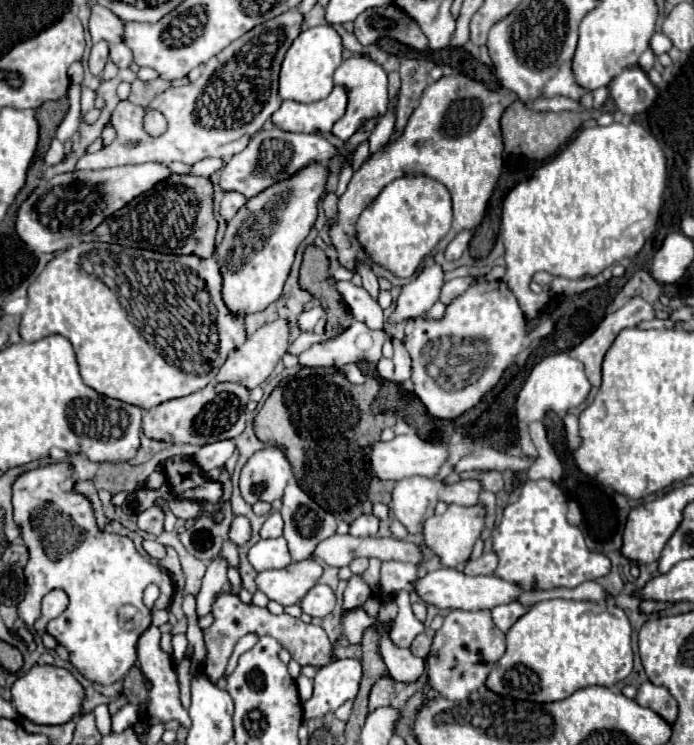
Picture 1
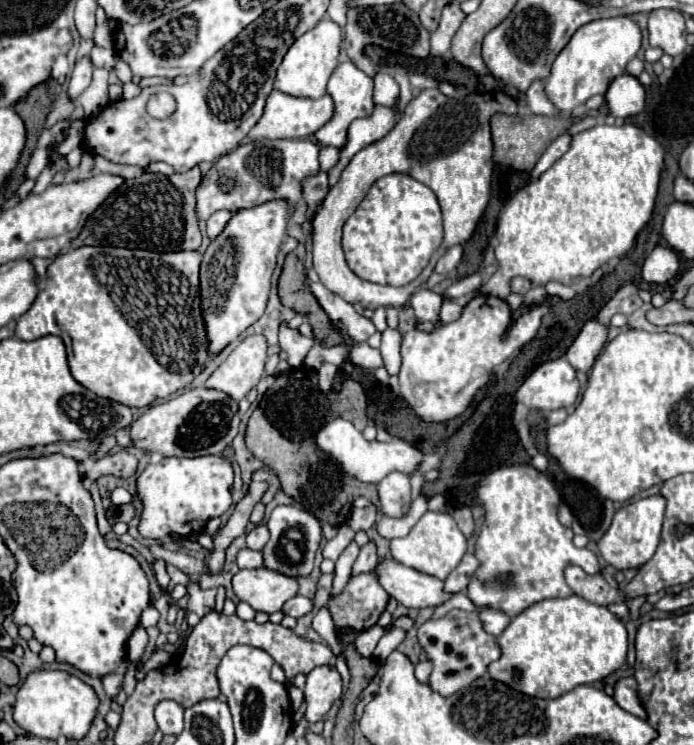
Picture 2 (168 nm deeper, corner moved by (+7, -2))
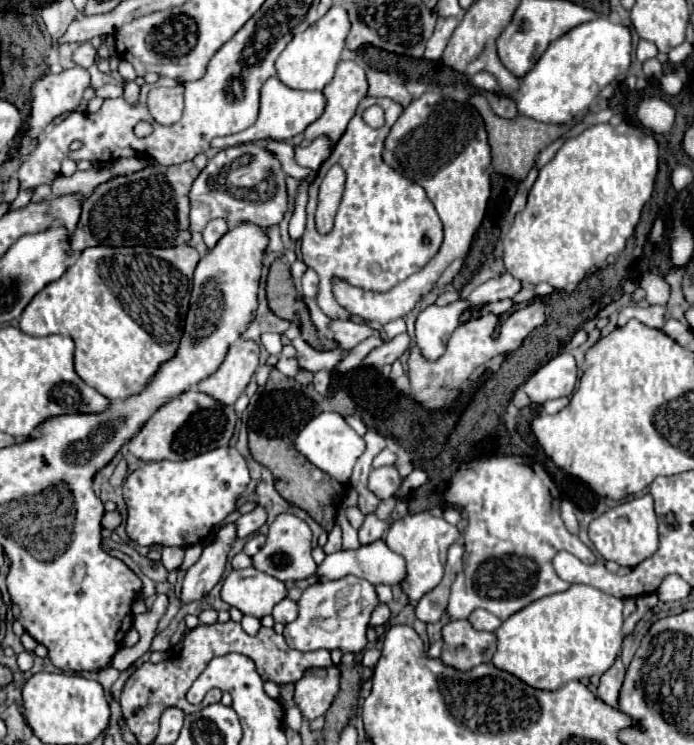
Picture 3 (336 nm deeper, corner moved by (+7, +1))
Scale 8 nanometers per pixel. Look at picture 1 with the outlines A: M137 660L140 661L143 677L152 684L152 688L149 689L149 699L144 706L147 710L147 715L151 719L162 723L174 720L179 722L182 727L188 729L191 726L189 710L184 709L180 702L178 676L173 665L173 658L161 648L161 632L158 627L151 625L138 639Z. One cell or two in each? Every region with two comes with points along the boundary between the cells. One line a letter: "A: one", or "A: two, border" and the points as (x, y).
A: one

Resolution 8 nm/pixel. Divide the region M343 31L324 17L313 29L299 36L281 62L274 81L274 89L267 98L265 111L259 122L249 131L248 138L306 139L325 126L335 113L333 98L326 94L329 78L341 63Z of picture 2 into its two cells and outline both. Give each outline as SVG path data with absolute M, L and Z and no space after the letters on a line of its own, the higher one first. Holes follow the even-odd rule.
M324 17L313 29L299 36L281 62L274 81L274 89L296 96L296 98L321 98L326 93L329 78L333 75L337 65L341 63L343 31L341 27Z
M273 89L265 104L265 111L259 122L249 131L248 138L269 138L269 139L306 139L308 136L314 135L325 126L335 113L335 103L329 94L324 94L321 98L296 98L289 96Z

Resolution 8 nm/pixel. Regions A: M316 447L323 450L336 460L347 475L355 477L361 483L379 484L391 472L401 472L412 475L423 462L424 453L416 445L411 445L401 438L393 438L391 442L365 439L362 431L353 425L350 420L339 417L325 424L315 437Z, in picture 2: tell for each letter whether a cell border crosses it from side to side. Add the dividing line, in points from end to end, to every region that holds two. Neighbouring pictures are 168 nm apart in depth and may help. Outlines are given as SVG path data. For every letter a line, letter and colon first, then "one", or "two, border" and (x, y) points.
A: one

